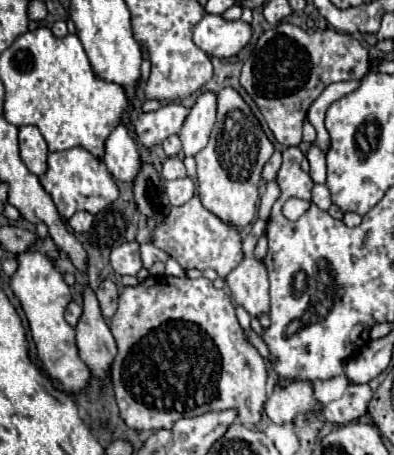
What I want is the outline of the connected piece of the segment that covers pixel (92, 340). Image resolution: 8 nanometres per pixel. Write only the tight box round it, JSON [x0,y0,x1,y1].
[75,286,117,378]

